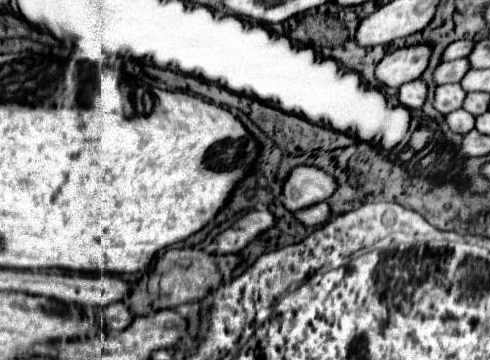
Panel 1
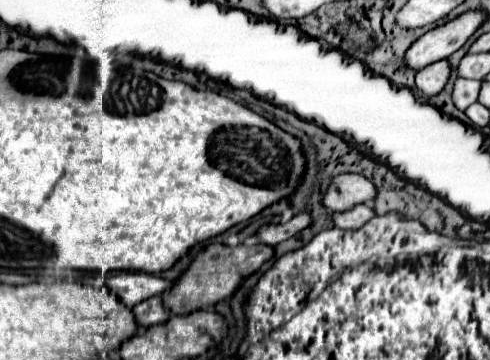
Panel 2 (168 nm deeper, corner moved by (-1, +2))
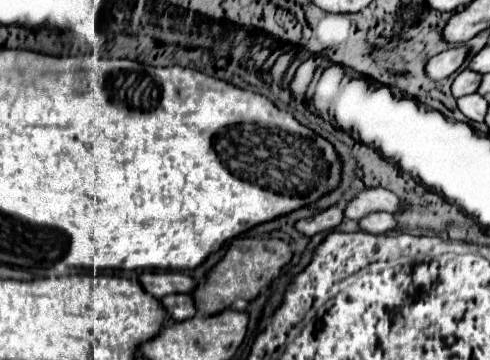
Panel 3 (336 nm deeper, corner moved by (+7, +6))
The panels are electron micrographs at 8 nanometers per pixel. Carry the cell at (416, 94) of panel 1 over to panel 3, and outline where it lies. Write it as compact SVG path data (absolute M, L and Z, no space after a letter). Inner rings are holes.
M454 45L438 55L434 55L428 63L426 63L426 73L432 79L446 79L448 75L452 75L456 69L460 69L460 65L464 63L464 59L468 57L468 45Z

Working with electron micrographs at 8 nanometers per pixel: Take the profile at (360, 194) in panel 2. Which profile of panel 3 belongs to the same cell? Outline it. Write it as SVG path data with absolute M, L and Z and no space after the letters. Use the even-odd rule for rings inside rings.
M382 187L366 189L350 201L350 205L344 211L344 217L358 221L360 217L366 217L368 213L376 213L376 211L388 211L396 215L402 211L400 199L392 191L382 189Z

